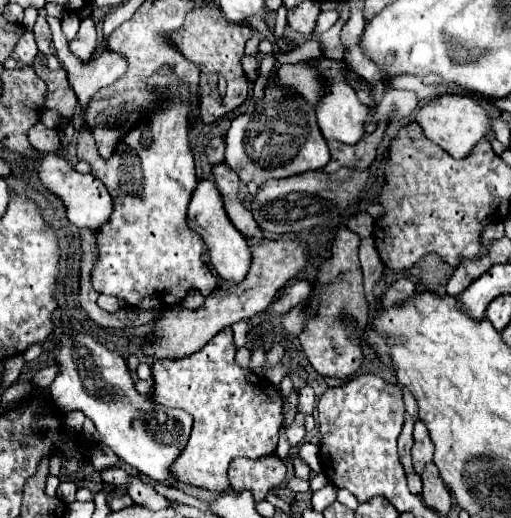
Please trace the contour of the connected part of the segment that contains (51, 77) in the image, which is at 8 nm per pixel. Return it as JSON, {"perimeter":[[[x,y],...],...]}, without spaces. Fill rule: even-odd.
{"perimeter":[[[43,54],[35,56],[33,68],[47,84],[45,106],[57,110],[63,118],[71,118],[71,114],[75,114],[75,110],[77,110],[77,98],[73,94],[73,88],[69,86],[65,70],[63,68],[49,70],[47,66],[43,66]]]}

